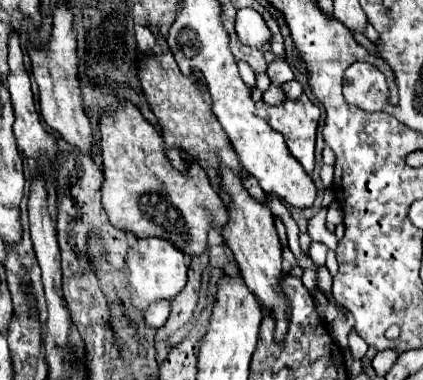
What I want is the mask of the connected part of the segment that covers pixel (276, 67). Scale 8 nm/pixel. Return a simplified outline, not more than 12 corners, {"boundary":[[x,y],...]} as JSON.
{"boundary":[[273,61],[267,75],[277,86],[294,79],[286,61]]}

